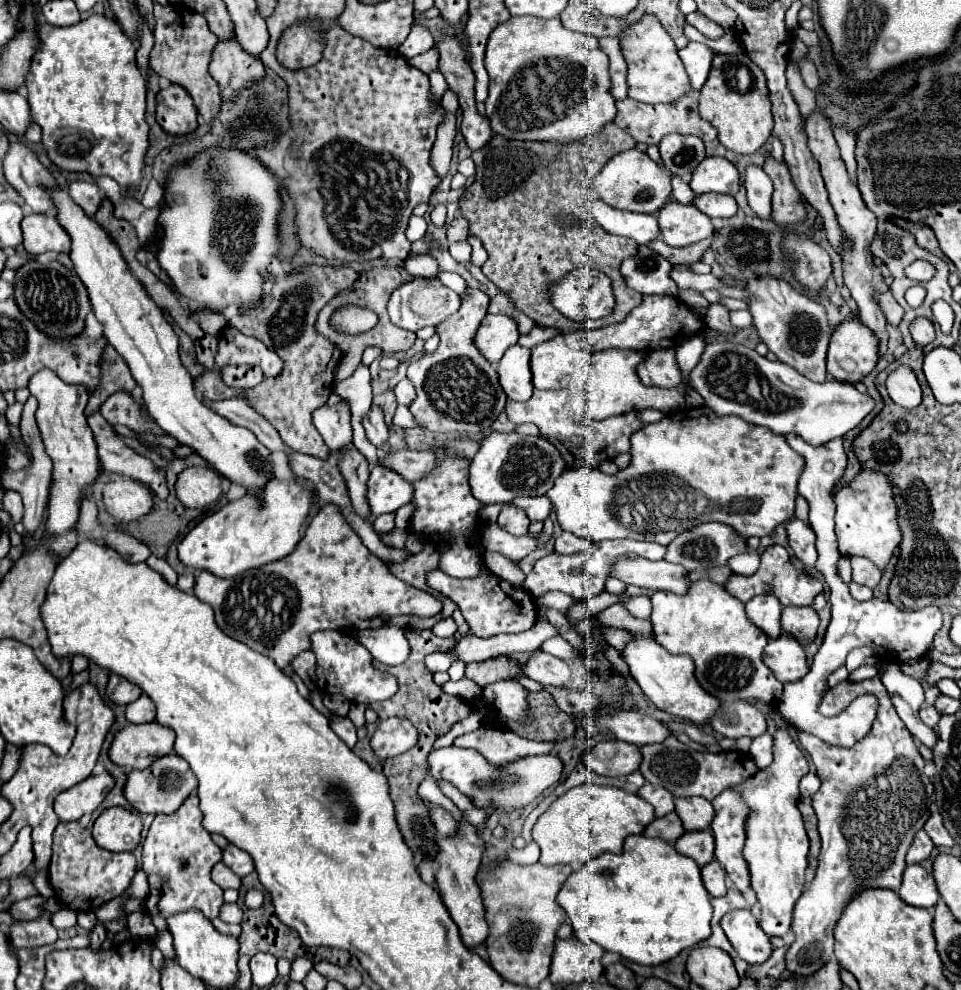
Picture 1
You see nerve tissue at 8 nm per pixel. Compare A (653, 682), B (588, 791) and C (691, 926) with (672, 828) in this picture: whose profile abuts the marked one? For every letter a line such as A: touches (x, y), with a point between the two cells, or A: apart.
A: apart
B: touches (648, 824)
C: touches (658, 839)

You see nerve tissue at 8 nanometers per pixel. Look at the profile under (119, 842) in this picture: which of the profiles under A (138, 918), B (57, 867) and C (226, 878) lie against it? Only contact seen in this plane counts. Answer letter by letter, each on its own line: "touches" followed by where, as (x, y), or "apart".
A: apart
B: touches (106, 848)
C: apart

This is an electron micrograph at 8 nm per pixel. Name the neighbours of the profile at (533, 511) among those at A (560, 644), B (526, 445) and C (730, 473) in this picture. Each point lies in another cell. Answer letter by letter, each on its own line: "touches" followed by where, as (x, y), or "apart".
A: apart
B: touches (526, 495)
C: touches (549, 499)

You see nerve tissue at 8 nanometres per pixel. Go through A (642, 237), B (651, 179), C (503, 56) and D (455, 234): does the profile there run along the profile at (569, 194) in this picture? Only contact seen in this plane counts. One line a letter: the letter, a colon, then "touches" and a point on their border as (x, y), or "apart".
A: touches (614, 234)
B: touches (608, 161)
C: touches (550, 141)
D: touches (467, 220)

